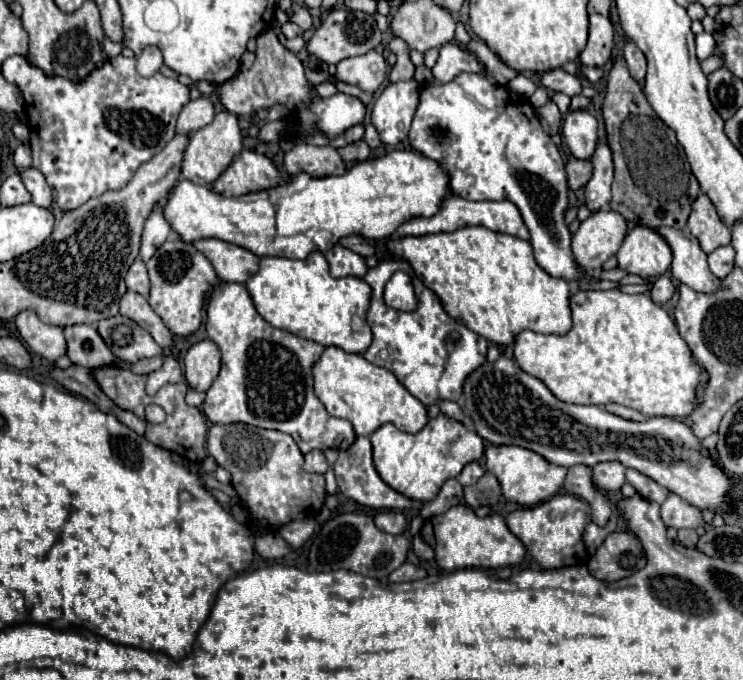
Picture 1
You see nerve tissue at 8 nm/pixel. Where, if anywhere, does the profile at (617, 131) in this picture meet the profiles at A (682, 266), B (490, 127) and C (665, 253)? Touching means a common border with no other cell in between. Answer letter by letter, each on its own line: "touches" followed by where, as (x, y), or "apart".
A: touches (670, 226)
B: apart
C: touches (643, 225)

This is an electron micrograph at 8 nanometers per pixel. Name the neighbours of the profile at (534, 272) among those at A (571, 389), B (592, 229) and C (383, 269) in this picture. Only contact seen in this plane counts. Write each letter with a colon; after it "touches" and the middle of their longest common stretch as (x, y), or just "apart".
A: touches (550, 333)
B: apart
C: touches (440, 300)

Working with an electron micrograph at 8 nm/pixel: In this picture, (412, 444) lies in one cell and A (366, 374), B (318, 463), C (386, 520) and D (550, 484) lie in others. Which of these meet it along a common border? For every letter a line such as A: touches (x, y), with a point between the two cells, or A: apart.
A: touches (398, 428)
B: apart
C: apart
D: touches (484, 451)

